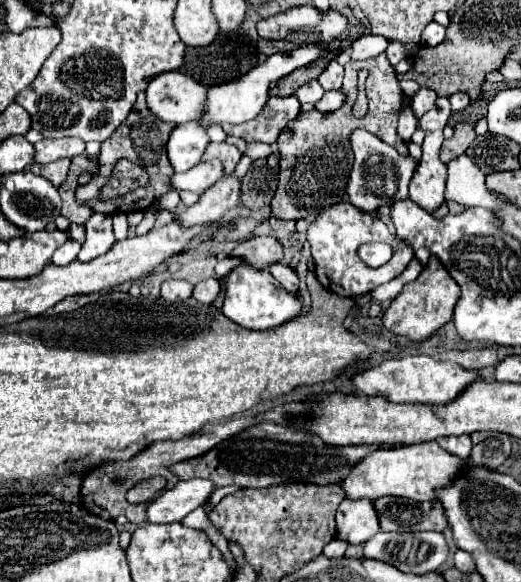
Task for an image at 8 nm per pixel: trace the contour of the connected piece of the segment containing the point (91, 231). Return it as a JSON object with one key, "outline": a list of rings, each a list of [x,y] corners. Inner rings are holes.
{"outline":[[[91,214],[91,218],[85,222],[85,242],[79,252],[81,262],[89,262],[101,254],[105,254],[113,244],[113,222],[107,214]]]}

